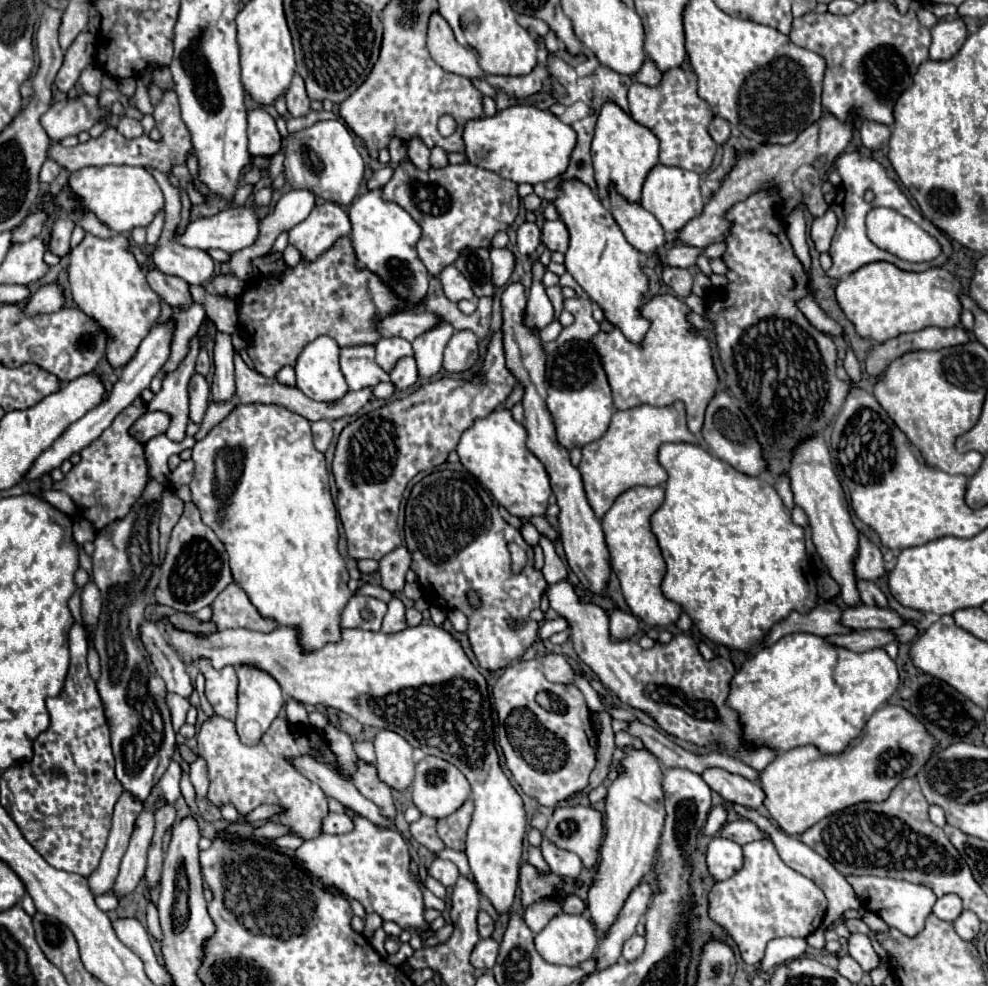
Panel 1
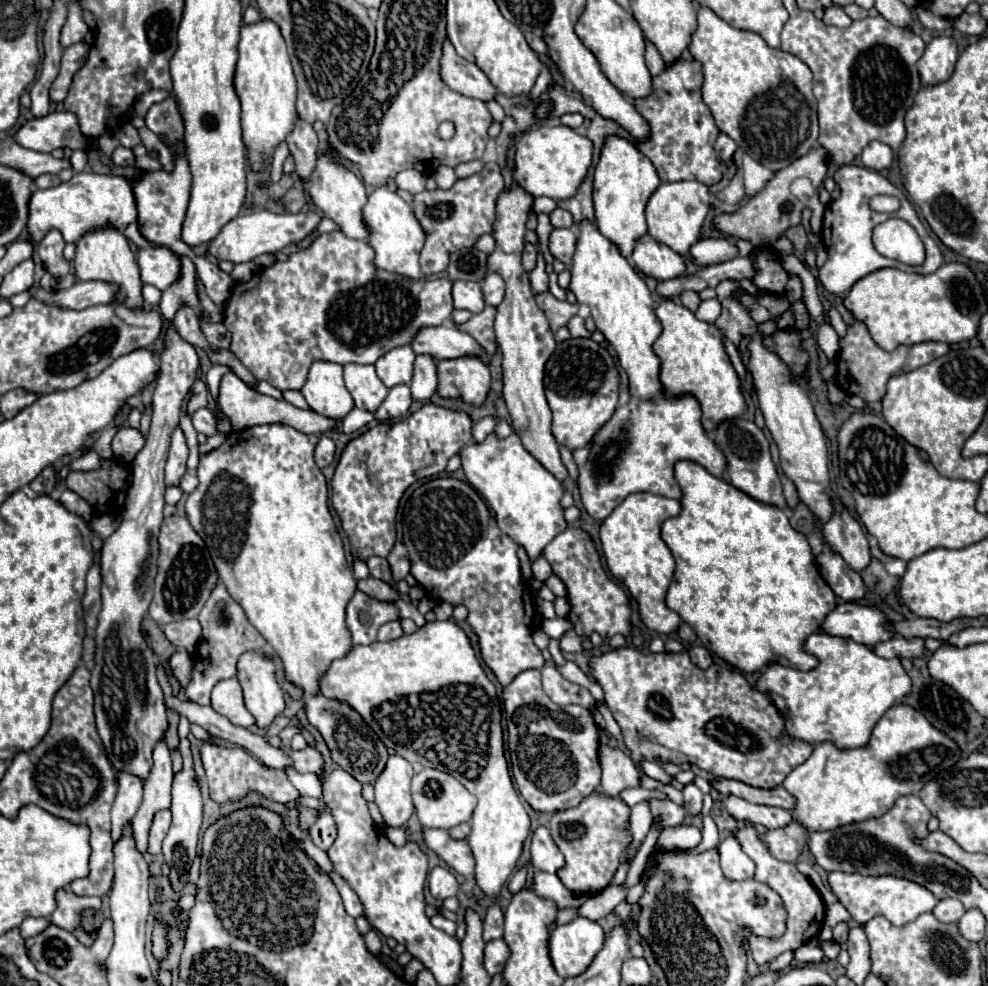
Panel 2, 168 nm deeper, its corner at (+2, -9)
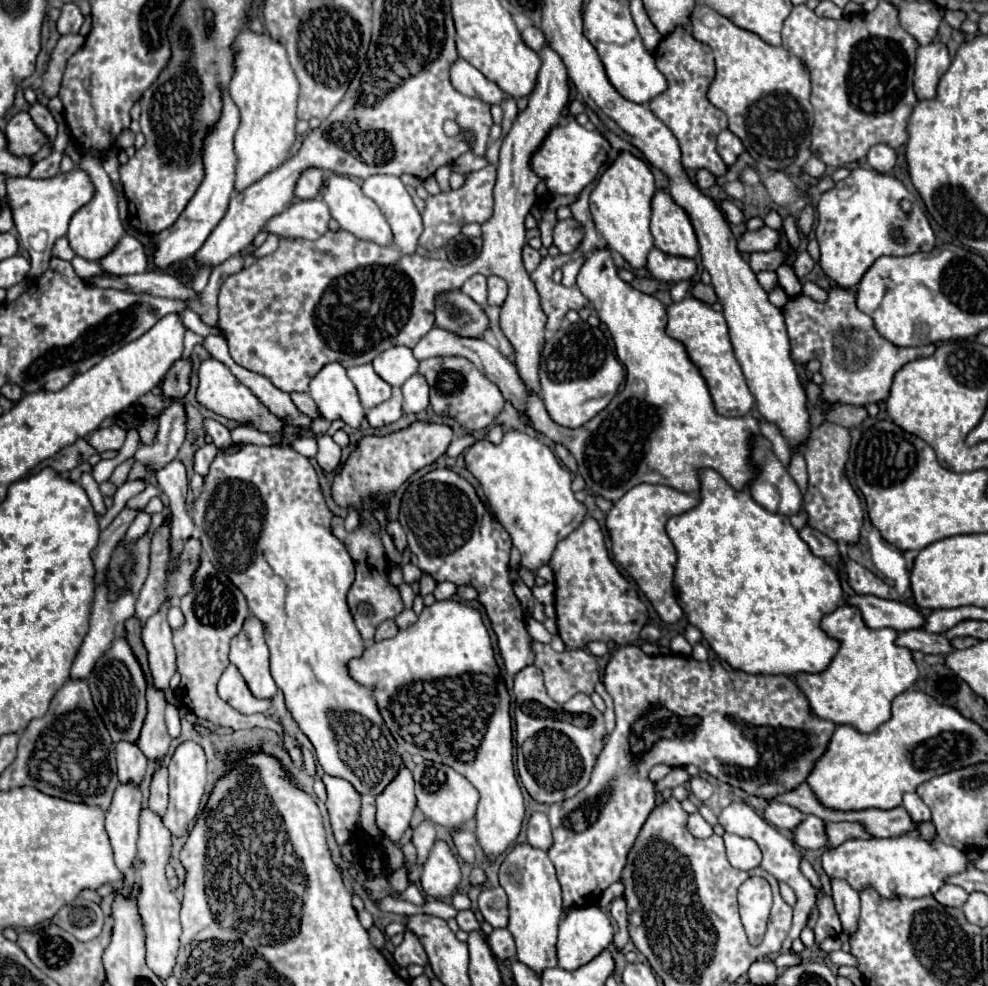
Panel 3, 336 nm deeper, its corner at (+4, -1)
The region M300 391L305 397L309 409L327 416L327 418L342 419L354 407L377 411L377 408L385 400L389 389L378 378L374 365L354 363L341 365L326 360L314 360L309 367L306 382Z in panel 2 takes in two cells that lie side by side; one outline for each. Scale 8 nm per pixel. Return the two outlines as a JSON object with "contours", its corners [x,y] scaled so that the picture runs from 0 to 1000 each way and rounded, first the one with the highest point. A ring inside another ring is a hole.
{"contours":[[[[318,365],[304,397],[313,415],[331,424],[346,425],[358,414],[358,407],[349,392],[348,370],[340,367]]],[[[376,369],[348,370],[348,386],[358,407],[358,413],[366,416],[382,417],[394,398]]]]}

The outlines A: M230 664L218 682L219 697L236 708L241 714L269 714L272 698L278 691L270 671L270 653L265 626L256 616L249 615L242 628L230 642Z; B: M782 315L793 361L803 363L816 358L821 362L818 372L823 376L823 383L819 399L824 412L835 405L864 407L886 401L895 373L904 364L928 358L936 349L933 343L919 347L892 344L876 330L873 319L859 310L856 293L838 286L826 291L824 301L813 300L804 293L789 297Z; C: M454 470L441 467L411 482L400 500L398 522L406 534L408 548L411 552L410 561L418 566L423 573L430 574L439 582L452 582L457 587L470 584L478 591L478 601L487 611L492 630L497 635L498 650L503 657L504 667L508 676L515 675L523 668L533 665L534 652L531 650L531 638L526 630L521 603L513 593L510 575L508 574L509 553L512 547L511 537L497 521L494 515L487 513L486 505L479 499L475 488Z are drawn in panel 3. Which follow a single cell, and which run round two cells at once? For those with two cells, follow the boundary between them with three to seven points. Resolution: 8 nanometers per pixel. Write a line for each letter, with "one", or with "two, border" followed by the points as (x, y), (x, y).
A: two, border (230, 663), (238, 669), (246, 685), (256, 696), (271, 699)
B: one
C: one

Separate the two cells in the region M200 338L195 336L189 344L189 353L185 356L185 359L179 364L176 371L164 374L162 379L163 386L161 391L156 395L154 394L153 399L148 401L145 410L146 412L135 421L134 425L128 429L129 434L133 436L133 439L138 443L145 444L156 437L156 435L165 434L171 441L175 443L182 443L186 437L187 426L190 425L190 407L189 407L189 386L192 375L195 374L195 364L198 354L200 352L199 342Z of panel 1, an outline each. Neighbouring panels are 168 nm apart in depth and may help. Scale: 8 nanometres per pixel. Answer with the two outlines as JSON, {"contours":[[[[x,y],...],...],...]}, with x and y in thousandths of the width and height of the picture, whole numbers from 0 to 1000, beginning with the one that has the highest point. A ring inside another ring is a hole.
{"contours":[[[[197,341],[191,349],[191,358],[181,369],[178,376],[166,379],[163,397],[150,407],[148,418],[164,417],[172,423],[170,437],[167,441],[184,449],[188,443],[189,432],[192,431],[191,391],[194,380],[197,379],[197,369],[202,357],[202,343]]],[[[147,418],[130,437],[140,449],[147,450],[158,441],[167,440],[170,437],[171,428],[172,423],[167,418]]]]}

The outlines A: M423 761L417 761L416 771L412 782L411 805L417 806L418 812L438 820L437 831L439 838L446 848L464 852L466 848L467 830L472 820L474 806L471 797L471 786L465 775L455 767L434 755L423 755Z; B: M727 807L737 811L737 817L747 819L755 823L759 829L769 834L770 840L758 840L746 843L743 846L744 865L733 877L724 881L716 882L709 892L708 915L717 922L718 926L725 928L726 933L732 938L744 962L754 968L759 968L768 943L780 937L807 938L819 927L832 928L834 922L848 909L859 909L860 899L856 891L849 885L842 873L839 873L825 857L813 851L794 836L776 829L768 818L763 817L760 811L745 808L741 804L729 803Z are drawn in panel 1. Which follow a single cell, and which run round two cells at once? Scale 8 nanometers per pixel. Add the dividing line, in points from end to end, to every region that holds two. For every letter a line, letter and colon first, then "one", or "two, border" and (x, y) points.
A: two, border (469, 800), (449, 815), (438, 820)
B: two, border (770, 840), (776, 852), (793, 869), (808, 876), (826, 897), (827, 905), (822, 926)

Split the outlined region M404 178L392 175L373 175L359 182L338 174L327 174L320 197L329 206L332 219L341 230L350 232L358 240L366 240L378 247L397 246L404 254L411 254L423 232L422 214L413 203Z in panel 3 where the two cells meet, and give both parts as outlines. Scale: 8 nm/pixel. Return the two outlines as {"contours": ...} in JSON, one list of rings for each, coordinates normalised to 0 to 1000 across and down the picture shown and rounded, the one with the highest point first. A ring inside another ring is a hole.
{"contours":[[[[331,176],[324,194],[324,200],[333,209],[336,222],[342,225],[345,233],[354,235],[362,243],[370,243],[382,247],[383,251],[399,248],[399,240],[394,226],[384,212],[384,209],[376,201],[367,197],[363,183],[342,176]]],[[[378,177],[365,184],[367,197],[376,201],[396,230],[399,240],[399,249],[406,253],[409,258],[416,258],[423,248],[424,240],[428,235],[427,217],[418,206],[419,202],[412,193],[412,185],[408,186],[409,181],[397,177]]]]}

